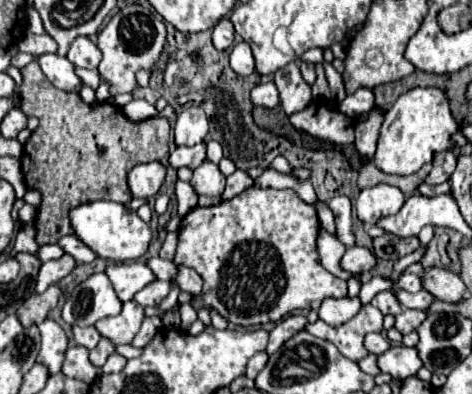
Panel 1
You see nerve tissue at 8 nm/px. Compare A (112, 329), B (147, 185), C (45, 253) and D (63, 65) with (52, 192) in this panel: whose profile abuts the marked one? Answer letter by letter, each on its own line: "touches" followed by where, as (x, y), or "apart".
A: apart
B: touches (131, 169)
C: touches (48, 243)
D: touches (50, 81)

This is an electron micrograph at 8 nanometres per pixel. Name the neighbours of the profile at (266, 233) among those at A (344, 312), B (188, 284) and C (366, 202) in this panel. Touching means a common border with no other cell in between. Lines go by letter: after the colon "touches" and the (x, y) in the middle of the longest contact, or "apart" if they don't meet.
A: touches (331, 297)
B: touches (196, 273)
C: apart

